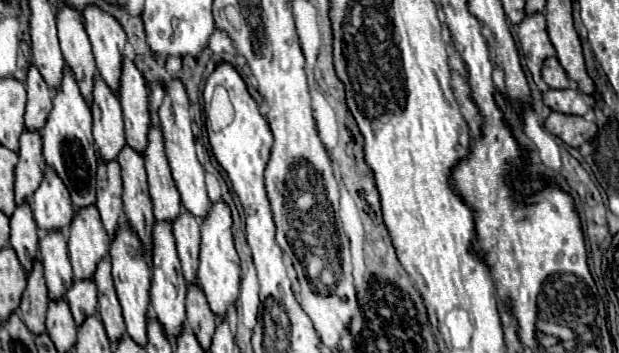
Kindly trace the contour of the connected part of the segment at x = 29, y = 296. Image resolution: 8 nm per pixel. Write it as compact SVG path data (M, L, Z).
M40 260L34 262L32 272L28 274L28 286L22 296L22 304L18 308L18 314L22 322L28 326L32 334L44 334L46 332L46 308L48 308L48 288L44 282L44 272Z

